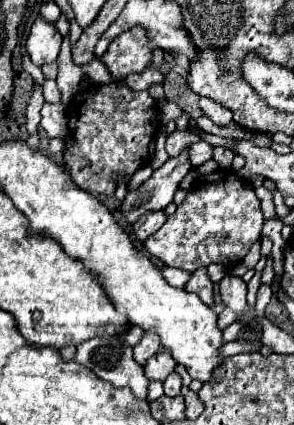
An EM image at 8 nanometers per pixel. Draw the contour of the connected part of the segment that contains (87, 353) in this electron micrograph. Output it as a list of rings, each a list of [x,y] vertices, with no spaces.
[[[93,337],[79,345],[75,345],[75,361],[89,371],[93,371],[99,379],[111,383],[113,387],[131,387],[135,397],[147,397],[149,379],[143,373],[143,367],[133,361],[133,347],[125,343],[123,337]]]

